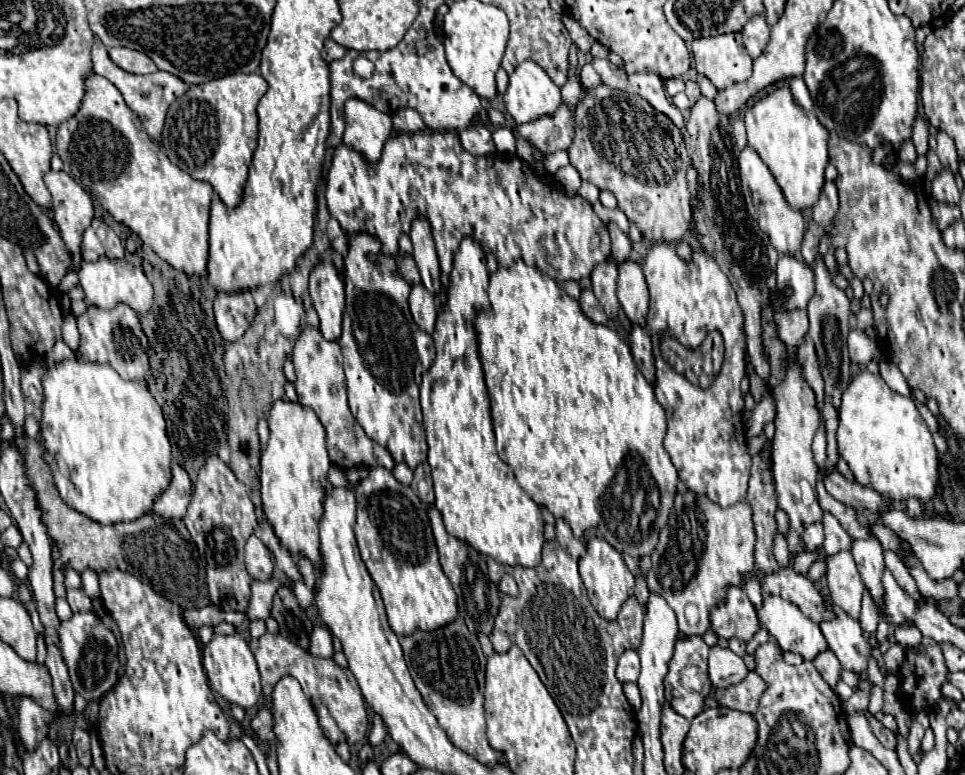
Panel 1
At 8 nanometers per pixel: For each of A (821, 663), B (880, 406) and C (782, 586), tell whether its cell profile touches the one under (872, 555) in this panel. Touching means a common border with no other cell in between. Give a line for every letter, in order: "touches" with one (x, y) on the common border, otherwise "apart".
A: apart
B: apart
C: apart

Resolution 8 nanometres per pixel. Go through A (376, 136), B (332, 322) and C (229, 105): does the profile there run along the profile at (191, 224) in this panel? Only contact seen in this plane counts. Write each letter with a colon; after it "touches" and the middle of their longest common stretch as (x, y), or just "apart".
A: apart
B: apart
C: touches (185, 171)

